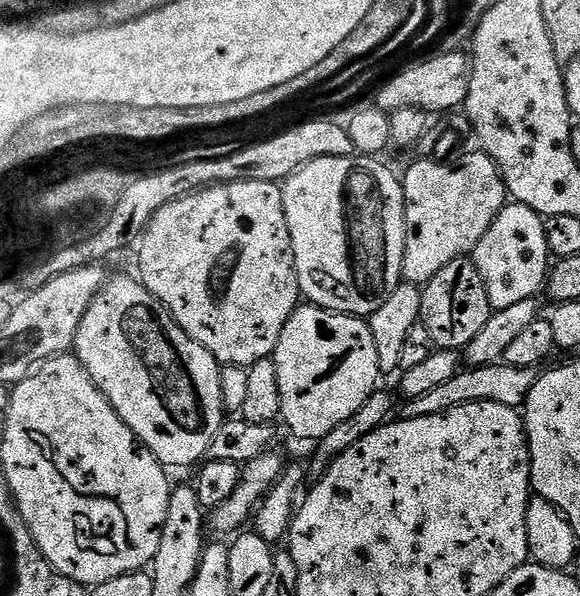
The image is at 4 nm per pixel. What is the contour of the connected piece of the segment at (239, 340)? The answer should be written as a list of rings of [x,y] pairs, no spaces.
[[[234,180],[231,184],[215,184],[202,188],[200,192],[192,192],[190,196],[184,196],[163,206],[163,210],[153,215],[151,222],[139,237],[141,249],[137,252],[137,268],[141,271],[139,273],[141,283],[173,315],[174,322],[188,336],[195,338],[195,342],[203,345],[222,366],[234,364],[249,369],[255,362],[270,359],[273,351],[277,349],[279,334],[283,334],[283,326],[287,326],[289,316],[299,307],[301,287],[297,285],[291,230],[287,226],[281,189],[282,185],[272,180]]]

